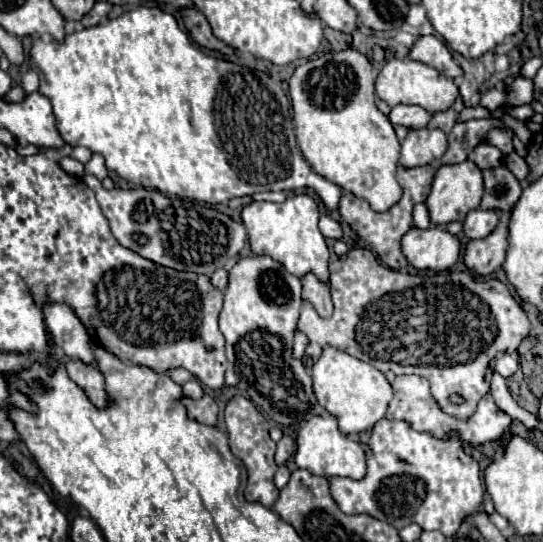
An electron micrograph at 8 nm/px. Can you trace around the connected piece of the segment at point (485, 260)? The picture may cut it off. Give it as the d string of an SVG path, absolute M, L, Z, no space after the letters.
M498 211L500 223L486 239L468 241L464 251L464 263L478 275L490 275L506 259L508 247L508 211Z

